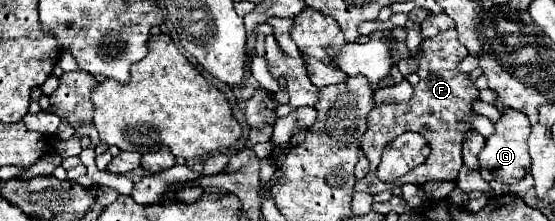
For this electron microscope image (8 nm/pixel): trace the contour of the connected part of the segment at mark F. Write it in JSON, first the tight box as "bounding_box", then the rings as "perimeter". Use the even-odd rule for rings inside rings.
{"bounding_box":[355,30,479,194],"perimeter":[[[443,30],[433,38],[425,38],[421,42],[421,64],[419,64],[419,84],[413,86],[413,96],[407,102],[393,102],[375,106],[369,114],[369,128],[361,138],[361,148],[371,164],[369,174],[363,180],[357,180],[355,190],[377,194],[381,190],[389,190],[395,184],[381,182],[377,178],[377,166],[383,154],[383,148],[393,142],[397,136],[405,132],[417,132],[425,136],[431,146],[431,154],[427,162],[417,170],[417,186],[423,186],[429,180],[455,180],[459,174],[461,162],[461,144],[463,134],[471,130],[461,118],[471,114],[471,102],[479,96],[475,84],[469,80],[467,74],[457,72],[457,64],[469,54],[457,40],[457,30]]]}

